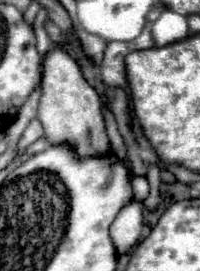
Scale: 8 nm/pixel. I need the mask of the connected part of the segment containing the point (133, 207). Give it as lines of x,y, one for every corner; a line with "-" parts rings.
132,199
128,205
122,207
122,211
116,215
114,223
110,225
112,243
120,255
128,253
138,243
138,239
142,235
142,225
144,225
142,203

